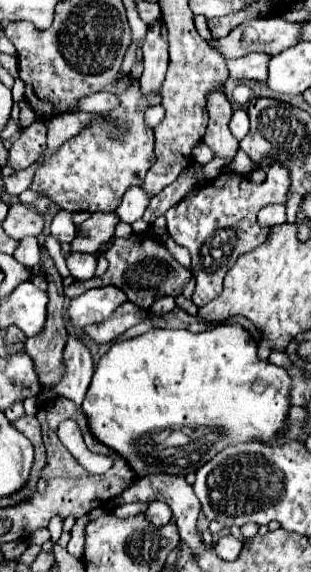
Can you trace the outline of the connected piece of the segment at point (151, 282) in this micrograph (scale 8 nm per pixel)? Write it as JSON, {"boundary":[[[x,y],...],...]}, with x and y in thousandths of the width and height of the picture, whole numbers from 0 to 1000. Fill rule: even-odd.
{"boundary":[[[437,409],[424,413],[424,423],[373,423],[367,434],[347,437],[347,476],[328,486],[296,486],[296,490],[270,490],[270,493],[238,493],[225,500],[206,503],[206,514],[219,521],[257,517],[264,510],[289,507],[289,503],[322,503],[322,500],[379,500],[405,517],[412,528],[476,542],[489,535],[489,524],[514,521],[521,514],[553,514],[572,517],[585,514],[592,497],[611,490],[611,476],[598,469],[585,469],[534,437],[534,430],[508,420],[495,420],[476,409]]]}

